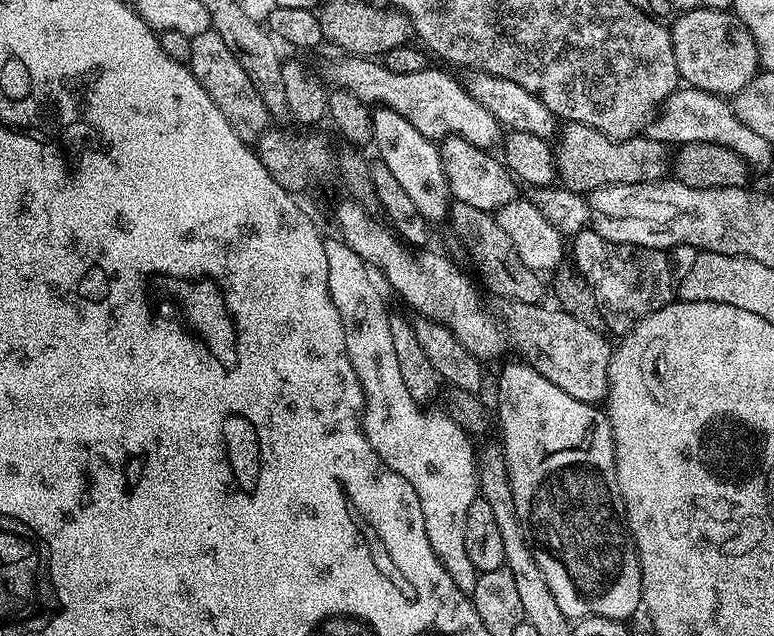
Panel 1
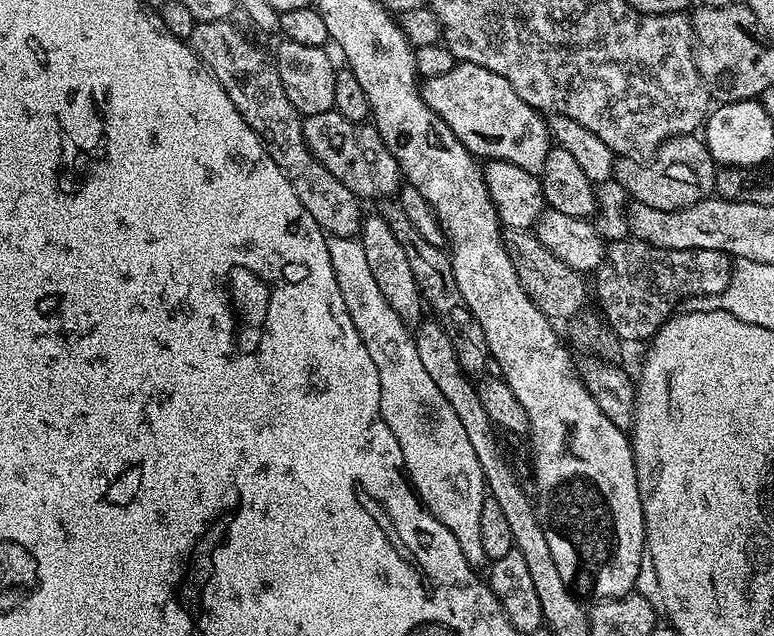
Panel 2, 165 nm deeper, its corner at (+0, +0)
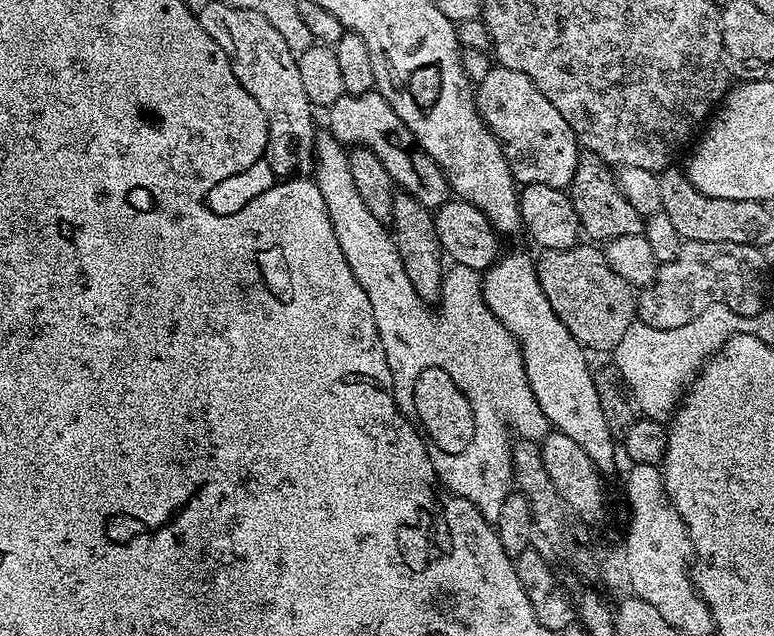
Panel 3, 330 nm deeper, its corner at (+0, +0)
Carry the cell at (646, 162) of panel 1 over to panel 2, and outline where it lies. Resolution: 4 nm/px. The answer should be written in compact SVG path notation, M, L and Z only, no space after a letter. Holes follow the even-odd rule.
M689 134L671 136L666 142L662 142L662 146L652 155L650 160L641 162L627 158L617 159L614 178L637 204L645 204L654 210L682 210L686 206L694 206L699 200L709 199L715 193L717 171L718 165L713 160L703 139L699 135Z

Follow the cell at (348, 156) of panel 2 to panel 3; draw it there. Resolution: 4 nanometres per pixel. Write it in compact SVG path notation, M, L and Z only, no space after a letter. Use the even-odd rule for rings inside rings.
M373 90L357 96L339 96L335 102L328 105L326 115L327 131L332 133L336 141L343 146L365 148L376 154L378 162L386 166L397 189L408 192L414 198L418 198L422 206L433 210L449 200L450 189L443 170L434 162L434 158L430 158L430 154L420 149L406 122L402 122L402 118L394 114L394 106L390 106L390 102L386 102L386 98L382 98L380 92Z

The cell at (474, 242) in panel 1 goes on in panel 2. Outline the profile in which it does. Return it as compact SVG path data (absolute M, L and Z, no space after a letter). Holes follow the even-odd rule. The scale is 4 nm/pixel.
M504 228L504 245L514 262L514 270L526 290L526 294L553 322L567 322L574 316L579 316L589 307L590 284L585 273L574 270L562 262L562 258L554 258L542 242L538 242L535 231L522 228Z

